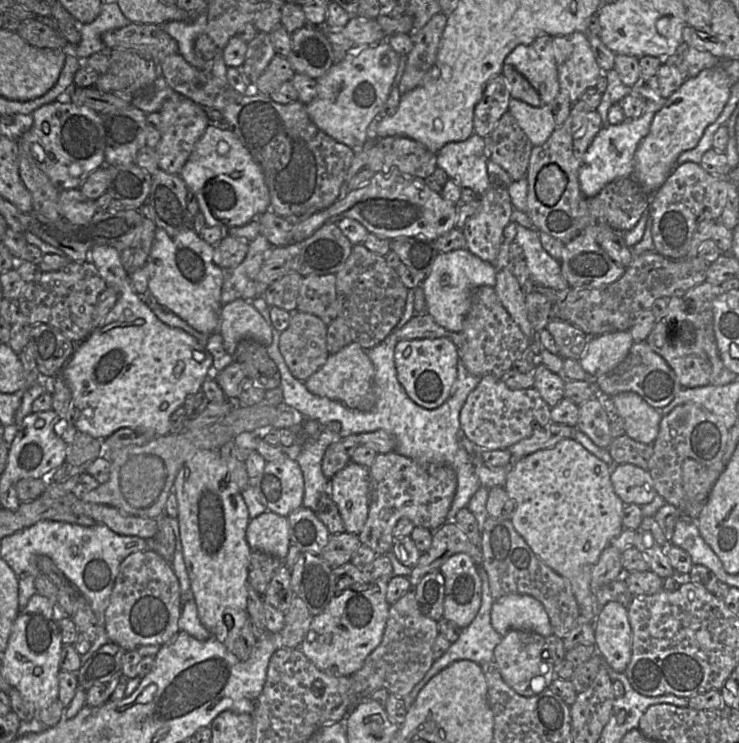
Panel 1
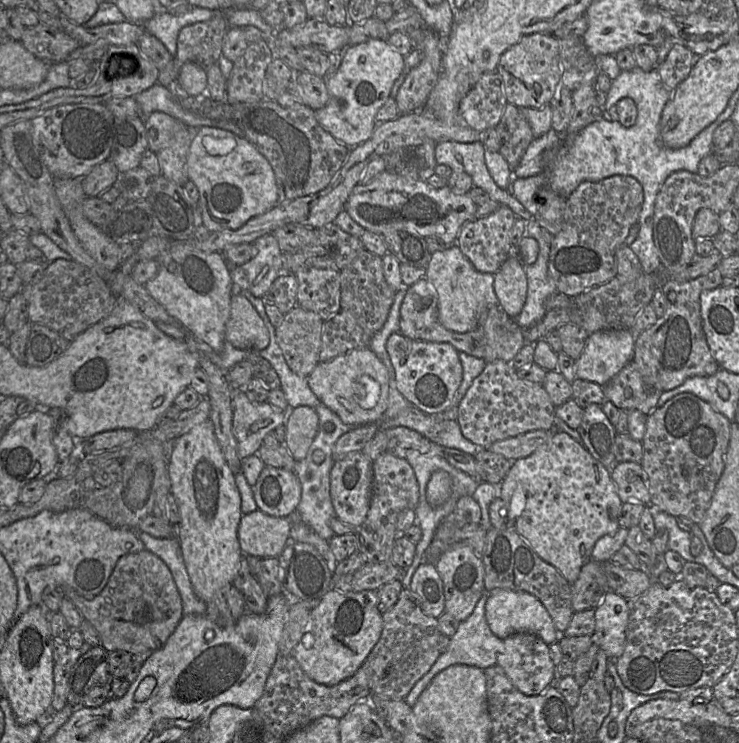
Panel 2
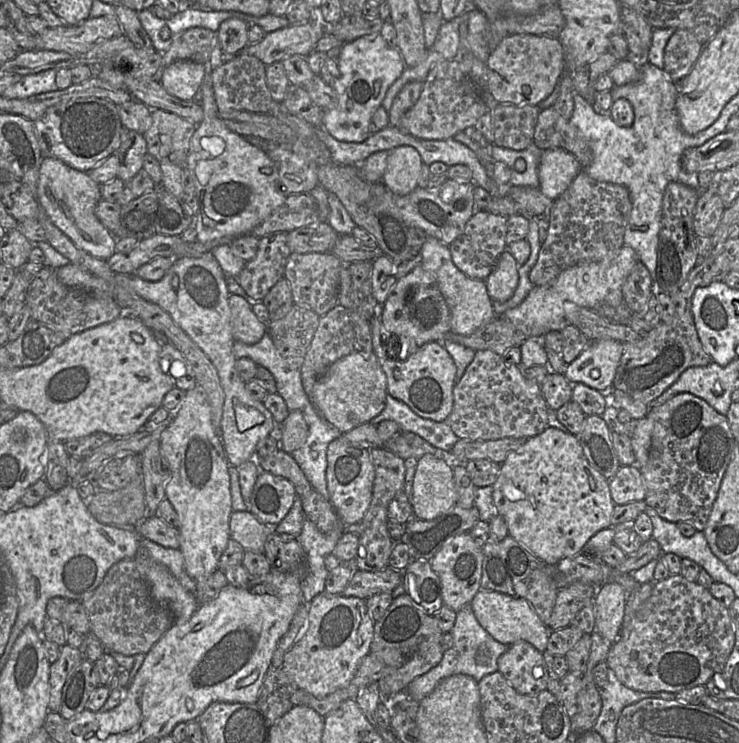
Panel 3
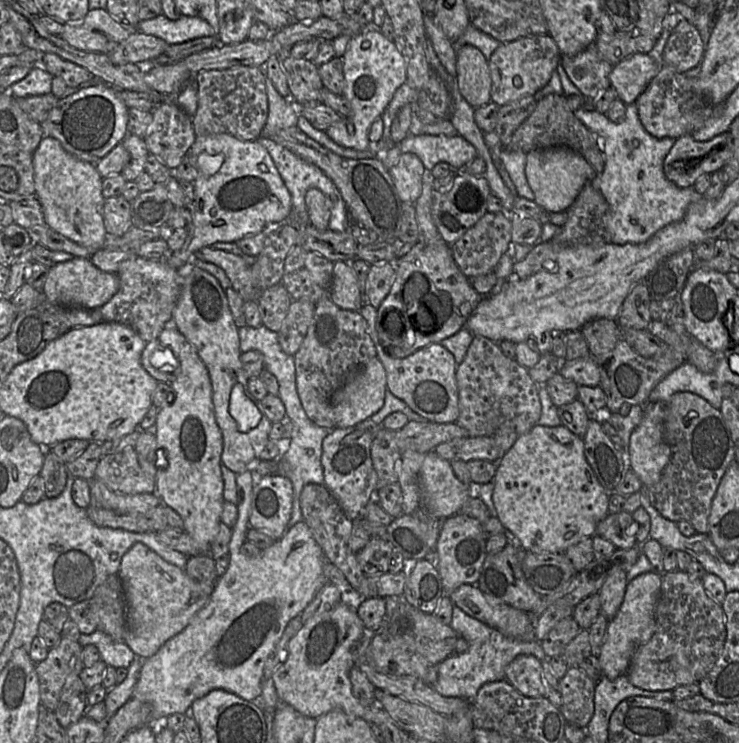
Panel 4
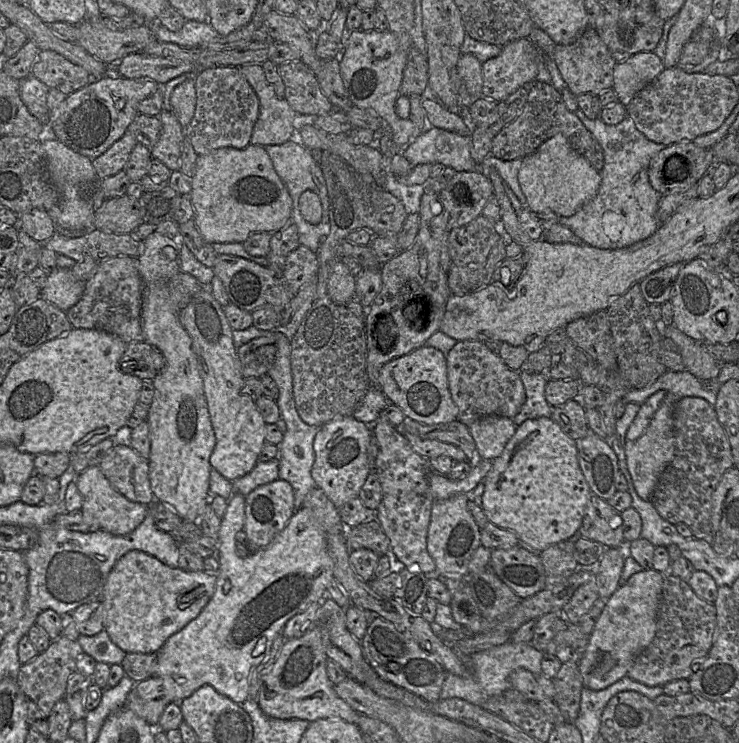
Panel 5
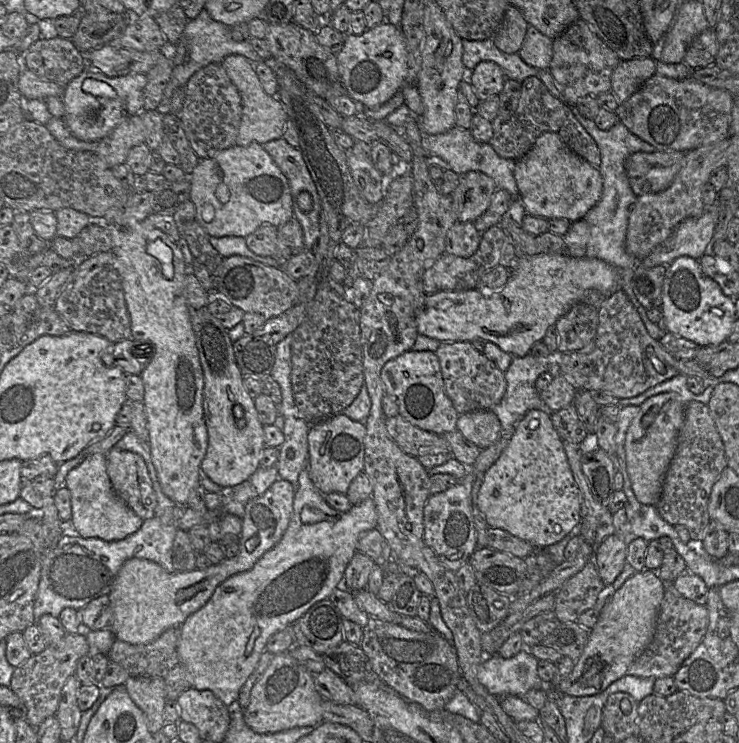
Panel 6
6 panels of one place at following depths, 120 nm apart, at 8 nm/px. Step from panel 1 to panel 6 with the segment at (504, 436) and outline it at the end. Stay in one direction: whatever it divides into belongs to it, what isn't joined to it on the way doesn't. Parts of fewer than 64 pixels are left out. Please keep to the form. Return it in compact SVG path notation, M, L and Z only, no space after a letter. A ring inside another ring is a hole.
M441 342L435 353L440 362L446 393L458 414L491 410L501 401L507 388L504 372L483 352L476 350L471 342Z

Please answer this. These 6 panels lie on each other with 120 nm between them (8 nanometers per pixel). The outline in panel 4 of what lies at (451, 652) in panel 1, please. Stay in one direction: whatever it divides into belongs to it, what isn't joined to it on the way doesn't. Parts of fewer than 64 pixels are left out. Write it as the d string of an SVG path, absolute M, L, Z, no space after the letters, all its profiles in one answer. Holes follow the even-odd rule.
M453 606L452 620L449 626L468 642L469 648L462 654L449 656L437 665L437 679L430 686L443 697L458 697L474 701L478 690L485 683L505 679L507 665L518 655L533 655L540 661L546 659L541 641L524 641L507 637L498 630L467 615L456 606Z

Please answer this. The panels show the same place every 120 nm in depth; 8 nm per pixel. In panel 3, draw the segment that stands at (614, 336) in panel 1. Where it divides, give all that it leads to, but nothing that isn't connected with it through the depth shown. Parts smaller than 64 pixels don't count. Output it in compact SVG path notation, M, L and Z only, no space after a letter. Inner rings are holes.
M602 339L591 341L572 362L566 365L564 377L571 383L583 383L601 392L612 389L613 379L623 352L623 343L618 340Z

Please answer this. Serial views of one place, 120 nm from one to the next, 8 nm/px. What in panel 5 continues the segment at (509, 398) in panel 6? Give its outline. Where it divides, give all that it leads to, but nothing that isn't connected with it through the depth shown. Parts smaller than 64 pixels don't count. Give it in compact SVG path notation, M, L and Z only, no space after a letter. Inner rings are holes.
M524 370L519 371L523 382L526 400L518 414L512 420L516 426L528 419L540 417L551 417L551 408L545 398L545 386L549 377L547 373L528 373Z

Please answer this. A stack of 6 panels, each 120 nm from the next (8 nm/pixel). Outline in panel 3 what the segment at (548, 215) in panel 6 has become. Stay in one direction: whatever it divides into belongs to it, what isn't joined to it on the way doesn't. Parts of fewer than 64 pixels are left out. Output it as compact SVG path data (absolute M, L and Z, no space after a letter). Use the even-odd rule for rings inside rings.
M546 149L538 167L539 189L546 197L555 200L581 171L582 166L574 155L562 149Z

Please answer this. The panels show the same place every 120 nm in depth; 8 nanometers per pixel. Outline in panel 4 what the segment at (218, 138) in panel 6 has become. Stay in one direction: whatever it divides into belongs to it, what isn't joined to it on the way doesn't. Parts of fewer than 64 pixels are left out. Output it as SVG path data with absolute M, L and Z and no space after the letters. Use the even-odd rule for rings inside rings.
M233 66L201 70L195 74L198 107L192 117L196 136L226 133L252 141L261 136L268 116L265 66Z

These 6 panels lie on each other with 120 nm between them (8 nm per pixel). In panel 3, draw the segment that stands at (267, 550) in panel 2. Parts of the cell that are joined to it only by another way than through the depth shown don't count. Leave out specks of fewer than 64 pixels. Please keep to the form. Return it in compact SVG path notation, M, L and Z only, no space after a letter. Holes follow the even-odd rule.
M232 511L230 515L230 535L245 551L264 554L264 544L274 527L261 523L249 511Z

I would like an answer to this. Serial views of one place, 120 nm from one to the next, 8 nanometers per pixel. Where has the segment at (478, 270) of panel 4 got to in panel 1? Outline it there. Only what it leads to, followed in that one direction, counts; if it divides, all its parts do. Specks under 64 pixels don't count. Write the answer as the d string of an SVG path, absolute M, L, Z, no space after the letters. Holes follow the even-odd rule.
M490 186L480 196L480 211L462 227L466 249L494 263L504 242L504 229L512 221L513 206L508 188Z

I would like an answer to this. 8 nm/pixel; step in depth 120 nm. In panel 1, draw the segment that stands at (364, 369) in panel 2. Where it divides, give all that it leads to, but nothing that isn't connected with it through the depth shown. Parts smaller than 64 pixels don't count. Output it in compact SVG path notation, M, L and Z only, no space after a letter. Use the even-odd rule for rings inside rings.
M352 342L335 354L330 354L325 364L305 382L313 394L343 403L346 407L368 412L375 406L374 366L357 342Z

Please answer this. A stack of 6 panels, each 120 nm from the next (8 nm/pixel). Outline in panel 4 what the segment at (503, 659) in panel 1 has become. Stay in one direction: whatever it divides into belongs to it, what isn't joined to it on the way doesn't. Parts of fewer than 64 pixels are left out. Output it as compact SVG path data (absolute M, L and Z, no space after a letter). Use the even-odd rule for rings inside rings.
M533 655L515 657L505 669L505 679L526 697L545 695L542 661Z

